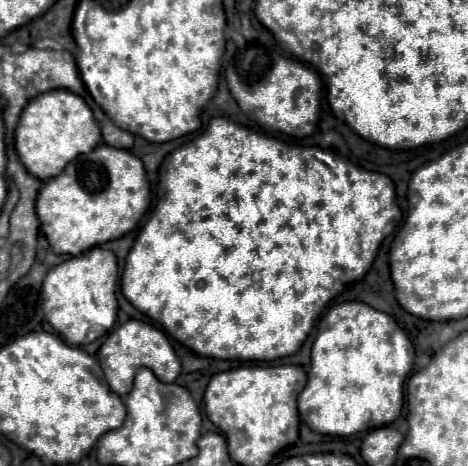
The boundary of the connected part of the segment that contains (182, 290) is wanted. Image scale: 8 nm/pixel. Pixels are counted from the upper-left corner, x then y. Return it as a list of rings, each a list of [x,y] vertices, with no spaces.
[[[223,117],[211,119],[209,129],[199,139],[195,139],[191,145],[179,147],[169,157],[165,157],[159,169],[159,183],[163,189],[157,189],[157,205],[147,223],[141,227],[127,255],[127,263],[121,277],[121,291],[135,309],[145,313],[155,323],[163,325],[163,329],[171,337],[175,337],[179,343],[193,349],[201,357],[235,361],[273,361],[297,353],[303,341],[307,339],[311,327],[315,325],[317,317],[327,307],[327,303],[335,299],[349,283],[363,279],[377,255],[381,241],[401,221],[401,209],[393,199],[396,197],[395,185],[387,175],[359,169],[348,159],[330,150],[316,146],[287,145],[279,139],[235,125]]]

